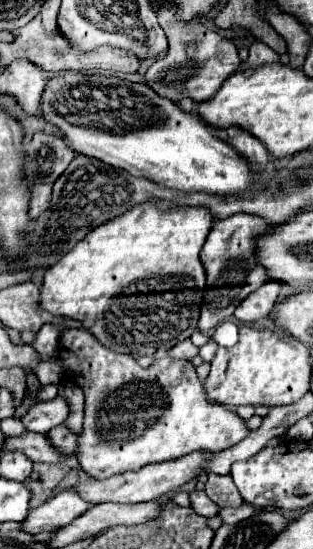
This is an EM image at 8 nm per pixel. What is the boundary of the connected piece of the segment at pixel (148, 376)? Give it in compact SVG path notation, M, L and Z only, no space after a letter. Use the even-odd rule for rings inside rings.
M66 329L62 333L62 339L58 341L58 357L64 365L66 379L74 379L86 397L84 427L78 437L76 459L88 477L108 479L116 473L138 471L144 465L178 459L194 451L220 453L250 433L246 423L232 409L220 407L218 403L210 403L206 399L204 385L196 377L196 369L190 361L180 361L166 355L154 359L150 369L144 369L134 361L132 355L120 355L100 347L94 335L84 329Z

